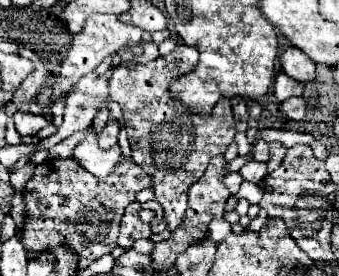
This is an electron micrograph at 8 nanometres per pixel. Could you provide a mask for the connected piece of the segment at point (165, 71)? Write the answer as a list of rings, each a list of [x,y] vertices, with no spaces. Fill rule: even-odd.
[[[178,45],[170,55],[158,57],[146,65],[120,63],[110,77],[110,99],[122,107],[132,159],[154,179],[156,201],[166,211],[170,231],[180,227],[188,189],[204,175],[212,157],[222,155],[236,135],[232,111],[214,111],[210,117],[194,117],[168,91],[168,79],[190,73],[198,63],[198,51],[188,45]]]

